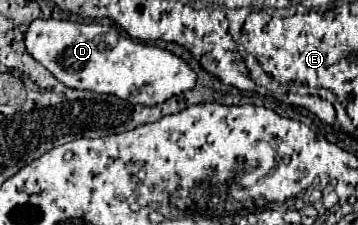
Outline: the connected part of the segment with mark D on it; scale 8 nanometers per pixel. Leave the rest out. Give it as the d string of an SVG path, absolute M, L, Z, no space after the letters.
M38 18L28 26L24 44L26 52L68 88L114 94L132 104L156 106L194 88L196 84L196 74L182 58L158 46L138 44L126 36L120 36L114 26L98 22L78 24L70 20Z

